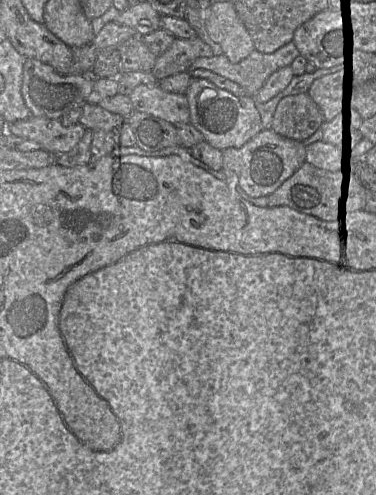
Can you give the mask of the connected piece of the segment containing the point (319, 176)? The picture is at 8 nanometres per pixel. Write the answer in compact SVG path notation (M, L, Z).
M305 162L266 198L268 207L289 207L317 218L331 218L360 211L360 181L353 172L323 170Z

